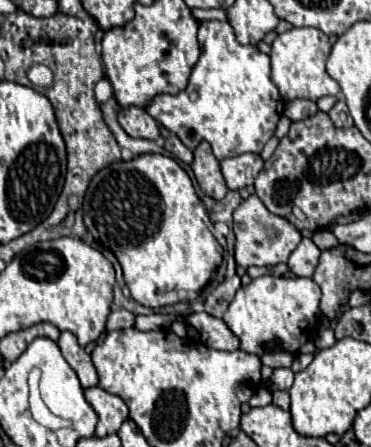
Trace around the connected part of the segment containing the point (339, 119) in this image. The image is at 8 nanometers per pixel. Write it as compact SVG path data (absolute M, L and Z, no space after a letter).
M339 97L337 105L329 111L329 117L335 123L335 127L353 127L353 119L351 119L351 115L347 111L347 105L345 105L343 97Z

